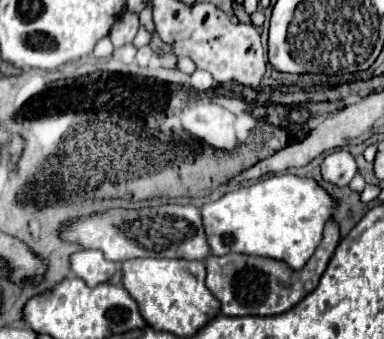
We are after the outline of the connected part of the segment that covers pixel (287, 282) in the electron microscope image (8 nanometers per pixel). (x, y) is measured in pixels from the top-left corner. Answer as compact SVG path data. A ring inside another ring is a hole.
M334 216L324 226L322 242L318 244L312 258L300 270L292 270L286 262L274 258L260 258L260 256L246 256L246 254L226 254L222 258L208 256L206 258L206 288L212 296L220 302L220 312L226 316L274 316L290 310L296 306L306 294L310 294L318 282L322 272L332 258L336 244L340 240L340 226ZM226 264L234 264L234 272L224 272Z

